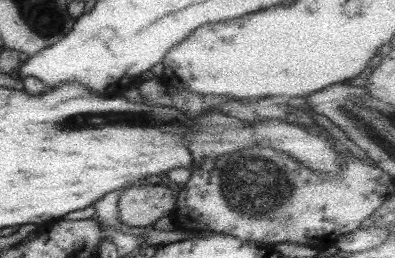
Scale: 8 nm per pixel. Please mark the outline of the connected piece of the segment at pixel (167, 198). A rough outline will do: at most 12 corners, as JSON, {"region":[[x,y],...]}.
{"region":[[165,186],[129,188],[117,220],[152,226],[173,208]]}

